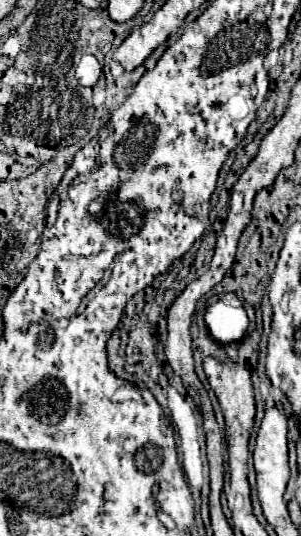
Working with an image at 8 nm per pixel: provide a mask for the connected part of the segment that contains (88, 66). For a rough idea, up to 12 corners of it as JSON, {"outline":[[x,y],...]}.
{"outline":[[92,54],[84,55],[75,69],[83,87],[93,87],[102,65]]}

